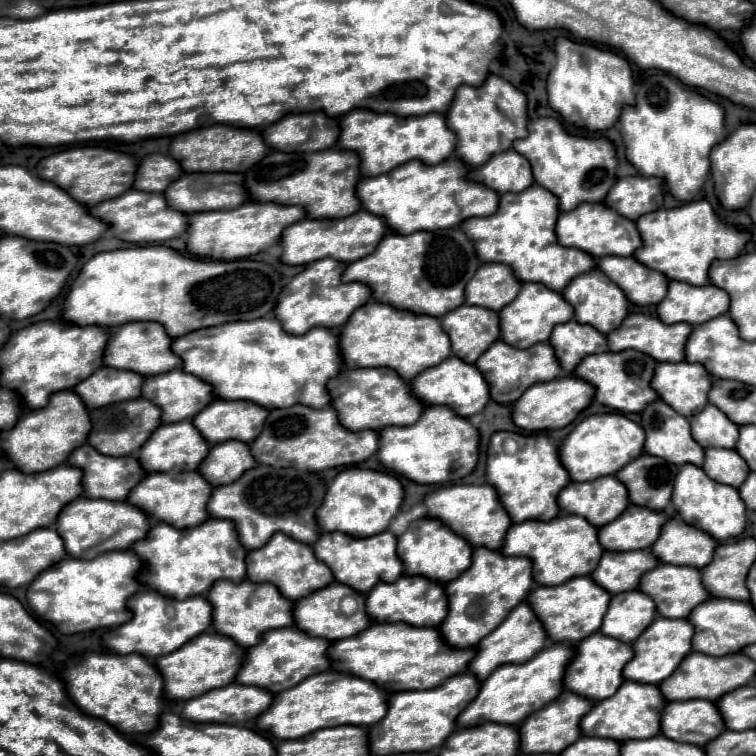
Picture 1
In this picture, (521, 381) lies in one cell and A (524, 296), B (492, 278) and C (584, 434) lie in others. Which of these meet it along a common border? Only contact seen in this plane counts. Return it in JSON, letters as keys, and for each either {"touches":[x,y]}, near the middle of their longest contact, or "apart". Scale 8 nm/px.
{"A":{"touches":[521,348]},"B":"apart","C":"apart"}

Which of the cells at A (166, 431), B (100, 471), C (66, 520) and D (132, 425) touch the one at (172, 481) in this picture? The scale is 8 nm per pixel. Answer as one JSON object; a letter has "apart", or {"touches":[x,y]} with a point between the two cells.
{"A":{"touches":[172,471]},"B":{"touches":[133,486]},"C":{"touches":[138,508]},"D":"apart"}

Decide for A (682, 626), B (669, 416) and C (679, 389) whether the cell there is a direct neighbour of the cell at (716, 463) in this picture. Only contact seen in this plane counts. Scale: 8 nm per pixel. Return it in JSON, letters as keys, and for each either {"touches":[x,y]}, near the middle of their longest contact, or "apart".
{"A":"apart","B":{"touches":[704,457]},"C":"apart"}

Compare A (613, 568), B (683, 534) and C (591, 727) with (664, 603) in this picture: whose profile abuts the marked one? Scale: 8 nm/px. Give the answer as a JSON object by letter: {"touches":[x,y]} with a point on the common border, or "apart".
{"A":{"touches":[643,574]},"B":{"touches":[680,565]},"C":"apart"}

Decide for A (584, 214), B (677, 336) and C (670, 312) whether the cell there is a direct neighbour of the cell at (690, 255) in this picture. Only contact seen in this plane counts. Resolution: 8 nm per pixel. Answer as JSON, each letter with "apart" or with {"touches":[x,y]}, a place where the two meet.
{"A":{"touches":[639,236]},"B":"apart","C":{"touches":[687,283]}}

